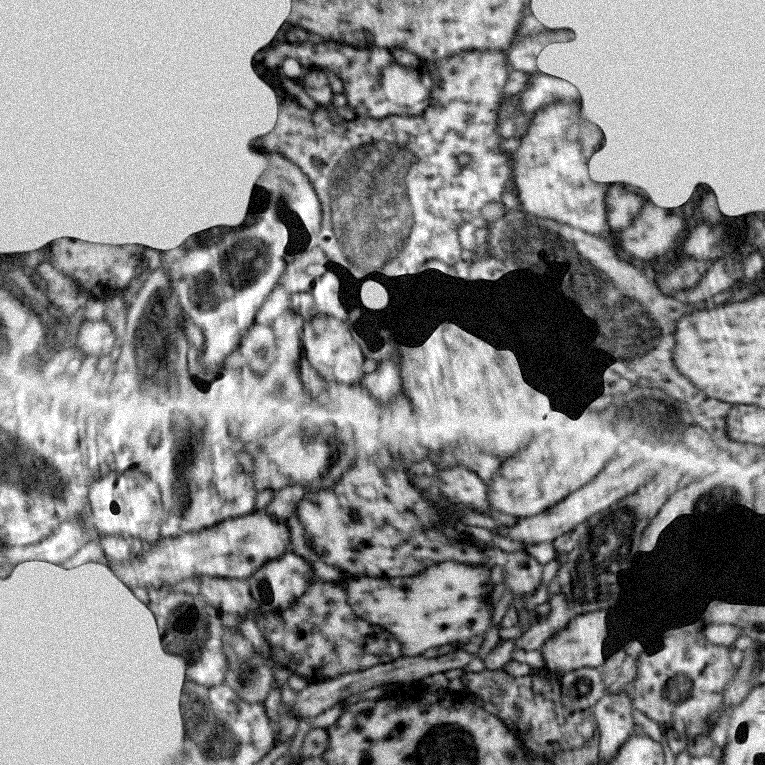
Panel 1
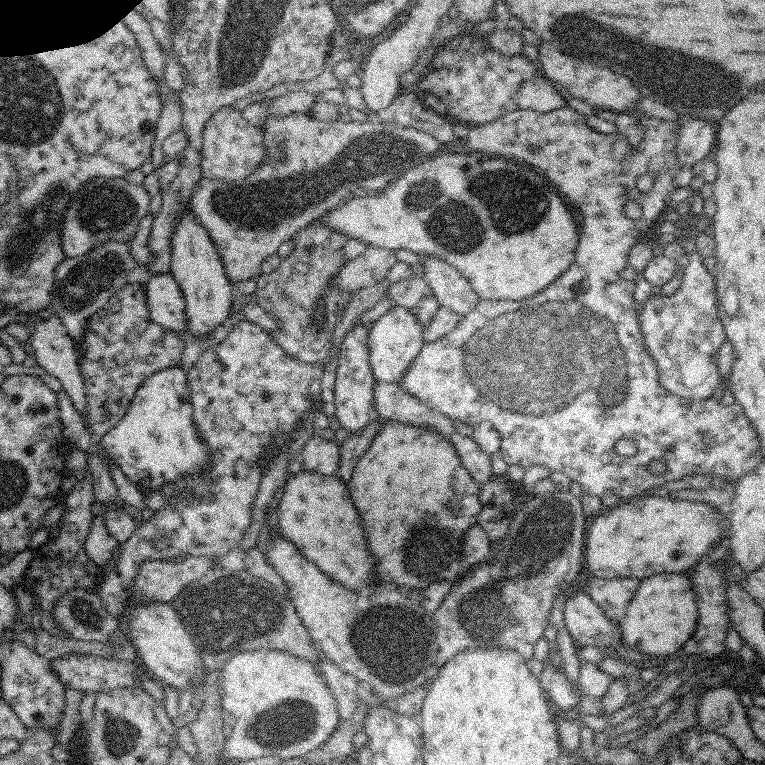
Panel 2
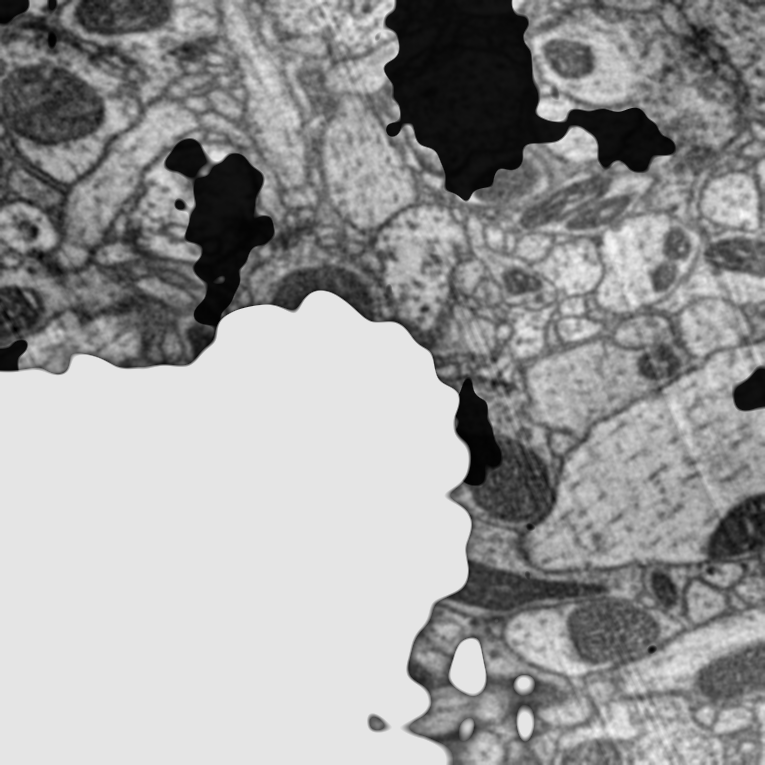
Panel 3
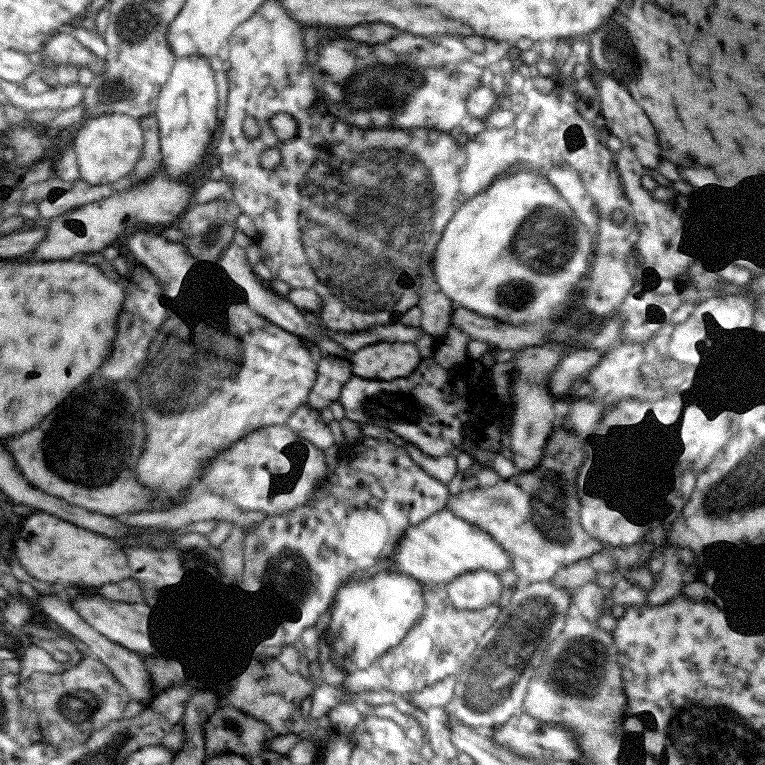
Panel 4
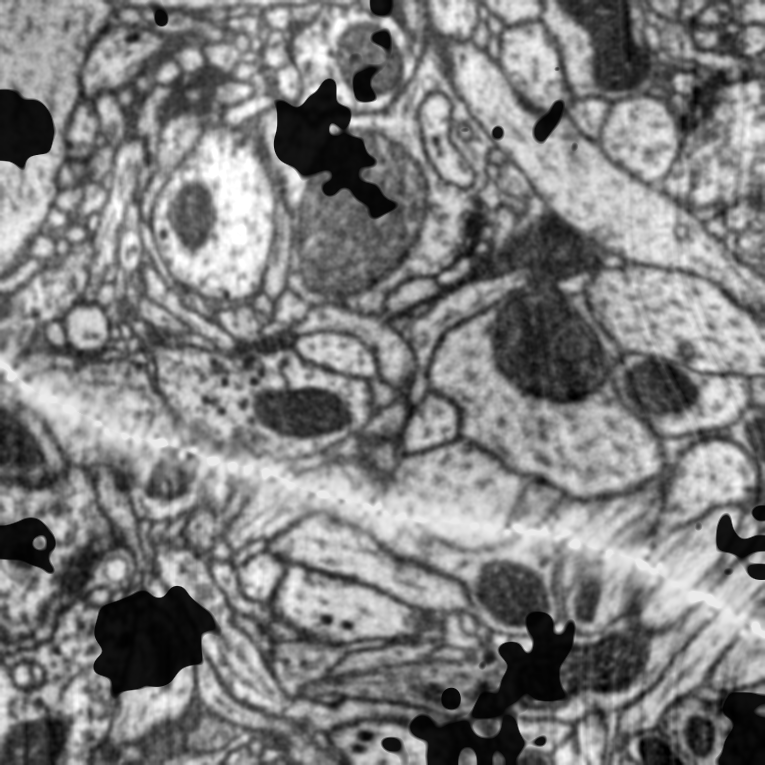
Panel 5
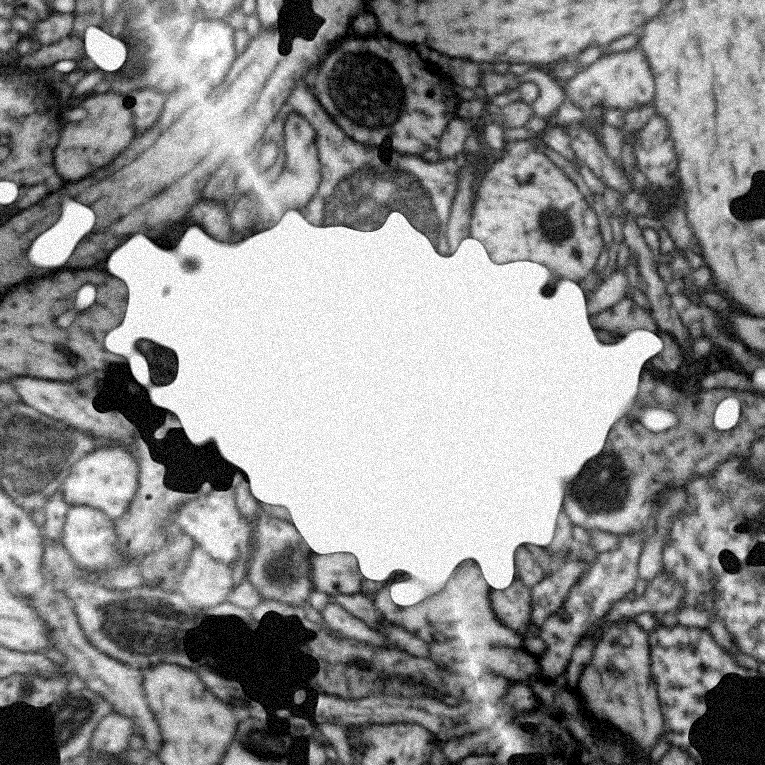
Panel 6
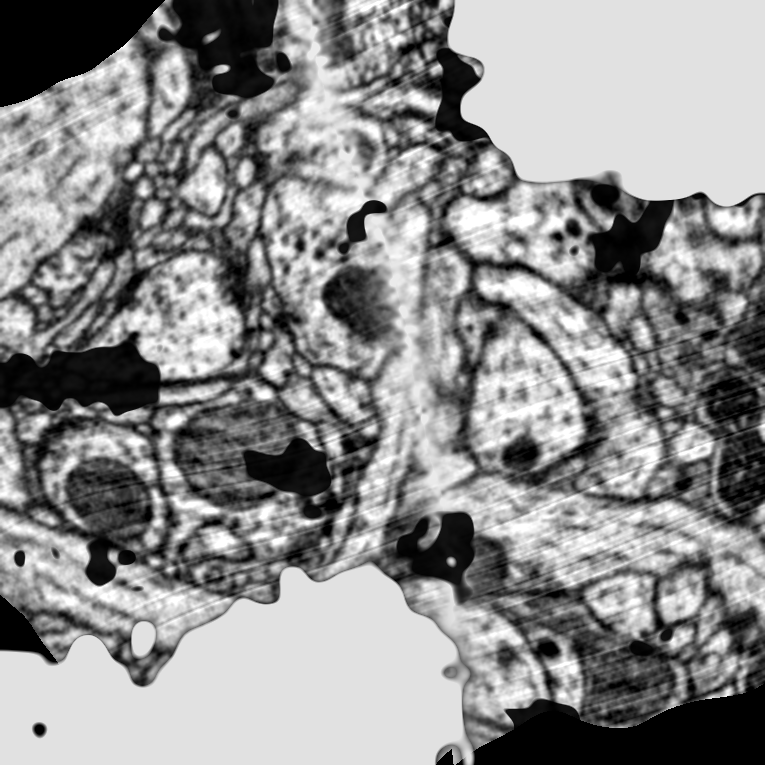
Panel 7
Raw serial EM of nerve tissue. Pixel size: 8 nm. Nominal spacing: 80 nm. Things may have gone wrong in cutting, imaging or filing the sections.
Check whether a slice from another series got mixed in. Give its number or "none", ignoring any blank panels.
3

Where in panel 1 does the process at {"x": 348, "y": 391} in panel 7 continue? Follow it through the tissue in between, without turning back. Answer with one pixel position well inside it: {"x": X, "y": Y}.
{"x": 331, "y": 346}

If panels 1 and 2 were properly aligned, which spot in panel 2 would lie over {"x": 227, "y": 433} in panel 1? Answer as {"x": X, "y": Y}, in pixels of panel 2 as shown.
{"x": 292, "y": 234}

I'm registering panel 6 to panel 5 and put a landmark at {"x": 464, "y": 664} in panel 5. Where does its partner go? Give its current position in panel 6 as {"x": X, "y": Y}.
{"x": 339, "y": 647}

